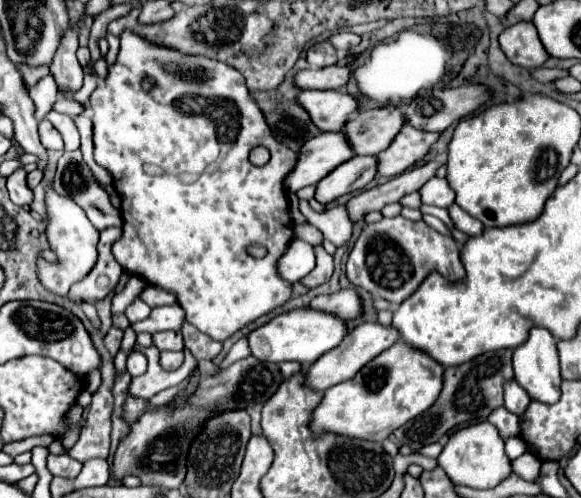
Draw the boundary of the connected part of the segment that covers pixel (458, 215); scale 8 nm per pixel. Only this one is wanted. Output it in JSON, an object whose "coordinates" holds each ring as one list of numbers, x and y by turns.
{"coordinates":[[451,204,451,206,449,206,449,216,451,216,455,228,461,230,461,232,465,232,465,234,469,234,469,236,475,236,475,234,483,232,483,224,477,222,477,220,475,220,473,216,469,216,467,212,463,212,457,204]]}

